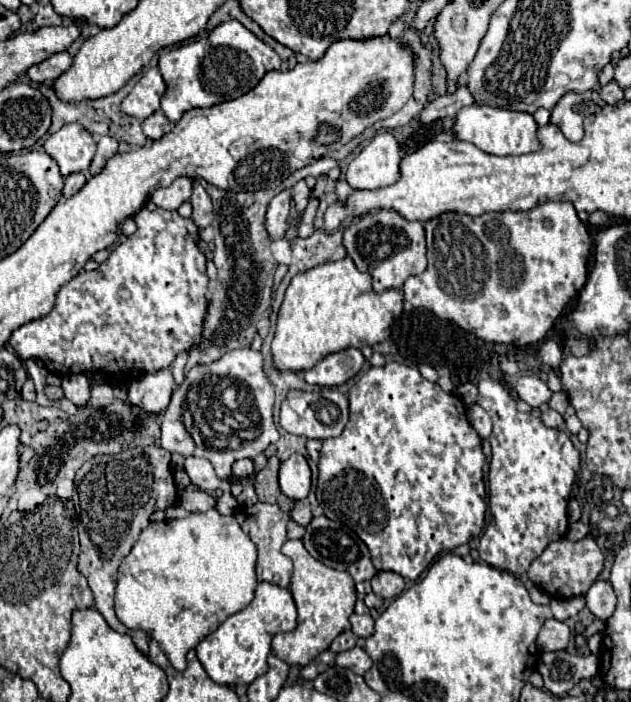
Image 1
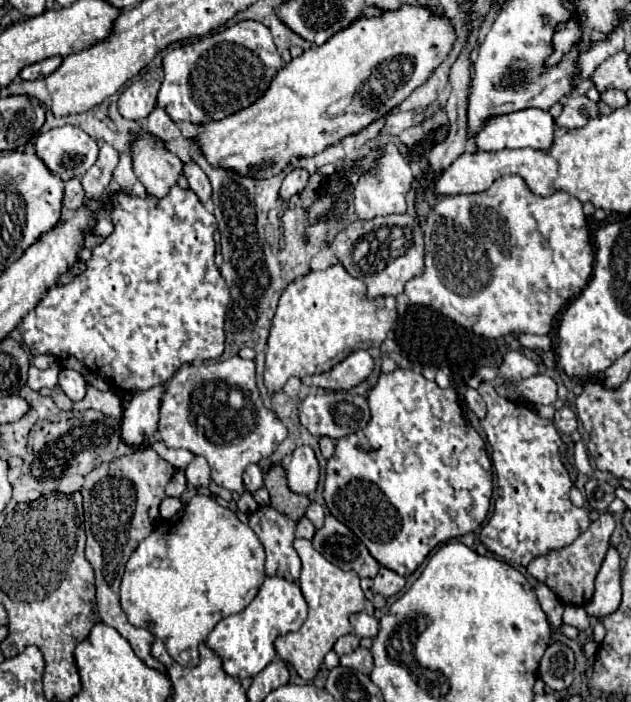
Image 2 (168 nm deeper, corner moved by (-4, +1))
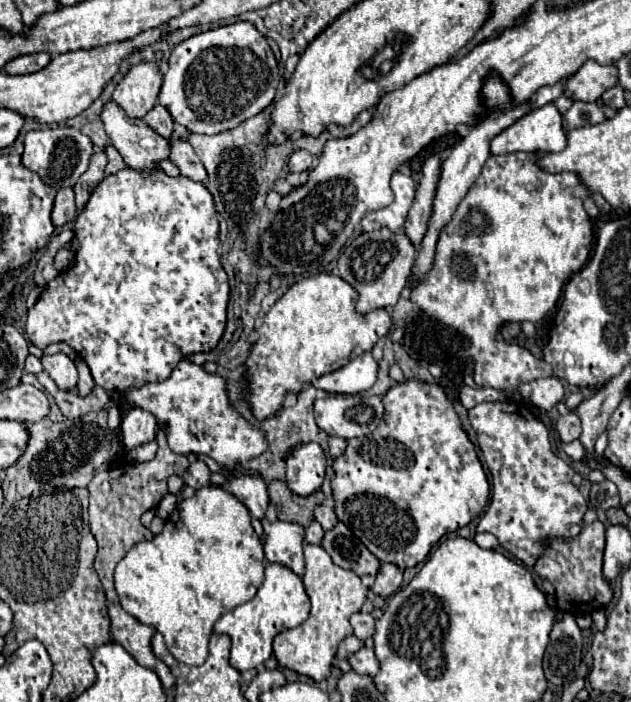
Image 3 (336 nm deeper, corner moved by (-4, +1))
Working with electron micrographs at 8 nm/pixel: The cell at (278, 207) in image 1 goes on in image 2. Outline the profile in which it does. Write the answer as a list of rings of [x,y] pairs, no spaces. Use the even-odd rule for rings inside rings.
[[[294,170],[290,172],[284,182],[282,182],[282,188],[280,188],[280,198],[282,200],[290,200],[294,194],[300,194],[306,184],[308,184],[308,172],[306,170]]]

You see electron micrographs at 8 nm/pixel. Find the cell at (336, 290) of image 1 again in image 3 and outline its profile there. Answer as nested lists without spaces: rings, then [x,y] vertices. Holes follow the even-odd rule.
[[[334,274],[304,276],[304,278],[296,280],[296,282],[288,288],[288,292],[286,292],[282,298],[276,300],[276,304],[266,312],[266,316],[264,316],[264,320],[262,320],[262,326],[258,328],[258,340],[252,344],[252,350],[250,350],[248,358],[246,358],[246,378],[248,378],[248,394],[246,394],[246,400],[248,400],[248,406],[250,406],[250,410],[252,410],[252,414],[254,414],[256,420],[266,420],[266,418],[274,416],[274,414],[282,408],[282,404],[284,404],[282,400],[286,398],[288,392],[298,394],[304,384],[310,384],[310,382],[314,382],[316,378],[320,378],[322,374],[328,374],[328,372],[336,370],[338,366],[344,366],[348,360],[360,356],[362,352],[370,352],[372,346],[376,344],[376,340],[382,338],[382,336],[386,336],[386,332],[388,332],[388,328],[390,328],[390,314],[388,314],[384,308],[372,310],[372,312],[368,312],[368,314],[358,314],[358,312],[354,310],[354,306],[356,306],[356,290],[354,290],[348,282],[340,280],[340,276],[334,276]]]

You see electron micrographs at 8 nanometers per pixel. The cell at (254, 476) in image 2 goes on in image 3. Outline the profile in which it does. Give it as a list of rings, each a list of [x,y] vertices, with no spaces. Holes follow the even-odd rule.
[[[236,476],[230,478],[228,484],[222,486],[224,490],[236,494],[244,506],[248,506],[252,518],[262,520],[266,516],[268,508],[268,494],[266,494],[266,482],[258,476]]]

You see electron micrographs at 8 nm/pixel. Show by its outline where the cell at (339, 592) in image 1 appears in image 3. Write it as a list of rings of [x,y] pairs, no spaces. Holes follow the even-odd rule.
[[[306,544],[304,556],[306,556],[306,572],[302,580],[306,586],[306,594],[310,596],[312,610],[306,622],[302,622],[292,630],[284,630],[274,638],[274,656],[278,664],[282,664],[284,668],[290,668],[298,674],[304,674],[320,682],[330,676],[338,642],[352,634],[352,626],[348,620],[354,612],[360,612],[362,604],[366,602],[366,586],[352,570],[336,566],[330,554],[322,546]]]

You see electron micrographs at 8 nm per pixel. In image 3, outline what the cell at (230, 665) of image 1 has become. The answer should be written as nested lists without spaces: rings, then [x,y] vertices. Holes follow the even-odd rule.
[[[268,562],[264,570],[264,584],[260,586],[258,594],[246,602],[236,606],[234,610],[226,612],[214,626],[216,634],[228,634],[232,638],[232,654],[230,664],[244,672],[264,664],[272,656],[272,640],[276,634],[300,626],[310,614],[310,598],[304,590],[302,578],[296,576],[290,568]]]

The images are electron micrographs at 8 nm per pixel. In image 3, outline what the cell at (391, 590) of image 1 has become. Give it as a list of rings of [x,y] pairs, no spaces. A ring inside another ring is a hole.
[[[382,564],[372,586],[372,592],[382,598],[390,598],[402,584],[402,570],[394,564]]]

